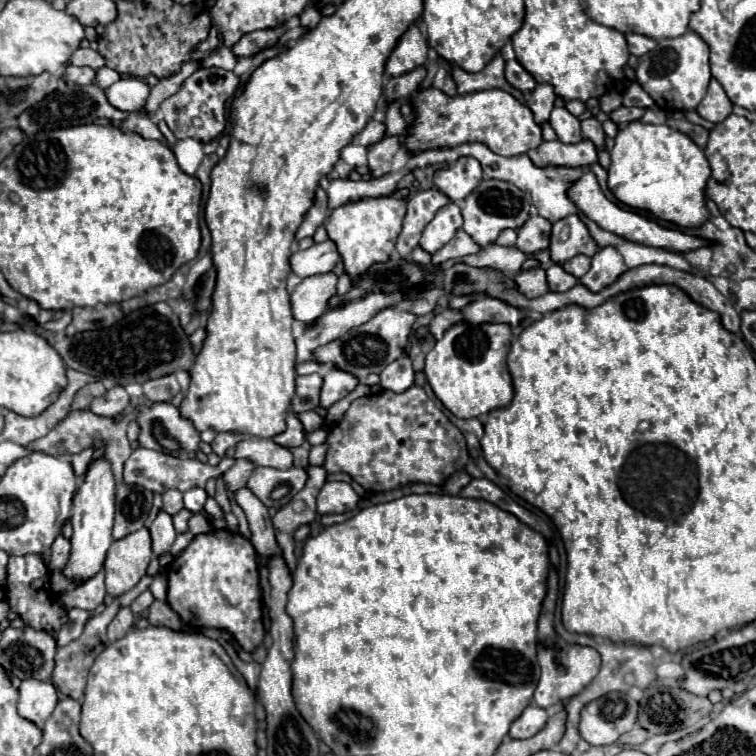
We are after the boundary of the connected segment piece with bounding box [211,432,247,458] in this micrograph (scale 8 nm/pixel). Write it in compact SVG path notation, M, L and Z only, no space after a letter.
M221 432L221 434L217 434L217 438L213 440L213 444L211 444L211 448L213 448L213 452L217 454L217 456L225 456L225 452L227 452L227 448L231 448L231 446L235 446L235 444L239 444L239 440L245 440L247 436L245 434L235 434L235 432Z

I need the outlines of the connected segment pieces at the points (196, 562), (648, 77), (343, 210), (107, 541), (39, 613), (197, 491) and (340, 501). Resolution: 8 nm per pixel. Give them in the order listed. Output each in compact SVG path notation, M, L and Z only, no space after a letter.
M229 530L199 534L169 564L167 578L167 604L179 614L185 626L227 630L245 652L253 652L263 642L257 552L247 538Z
M685 32L679 38L659 40L653 52L647 52L639 58L637 82L643 90L655 100L655 104L663 110L695 110L703 100L707 86L711 80L709 70L709 48L695 32Z
M399 190L385 198L363 198L331 212L327 222L327 234L329 240L335 242L345 272L351 276L353 282L359 280L367 272L367 268L371 268L371 264L387 262L391 258L407 210L403 200L405 196L407 190Z
M95 458L89 462L85 478L73 498L71 522L73 522L73 536L71 536L71 556L65 566L67 578L91 578L95 576L103 562L109 546L113 544L111 528L115 516L115 478L111 472L111 464L105 458Z
M27 554L27 556L9 556L7 564L7 576L1 584L3 588L3 600L7 602L9 610L19 614L25 626L35 630L45 630L51 636L67 624L67 608L59 604L57 594L51 590L51 570L45 564L43 554Z
M191 488L183 494L183 500L185 500L185 508L191 510L191 512L201 512L203 510L203 504L207 500L207 494L203 488Z
M327 482L317 496L319 514L343 514L357 508L359 494L347 482Z

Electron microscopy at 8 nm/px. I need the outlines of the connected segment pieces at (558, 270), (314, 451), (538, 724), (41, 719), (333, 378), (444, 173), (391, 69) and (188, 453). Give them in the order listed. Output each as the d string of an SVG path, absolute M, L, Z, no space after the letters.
M553 264L547 268L547 284L551 292L567 292L571 290L579 280L571 274L567 274L559 264Z
M323 443L318 446L313 446L311 448L310 454L309 454L309 464L311 467L323 464L327 453L327 448L328 446L326 443Z
M535 704L527 706L523 710L523 714L511 724L511 730L509 730L509 736L511 738L519 738L519 740L525 740L525 738L531 738L535 736L537 732L541 732L547 724L547 712Z
M23 680L19 686L19 716L37 724L39 728L47 722L57 706L57 690L51 682Z
M333 368L325 378L323 378L323 388L321 388L321 398L319 398L319 406L321 408L331 408L335 402L339 402L341 398L345 398L355 386L359 384L359 380L339 368Z
M459 158L457 162L437 170L435 186L453 202L467 198L481 182L483 170L475 158Z
M411 26L401 38L395 50L391 52L385 72L389 76L401 76L427 60L427 40L417 26Z
M157 402L137 414L141 426L139 444L175 458L197 458L199 432L193 424L181 418L179 410L169 402Z

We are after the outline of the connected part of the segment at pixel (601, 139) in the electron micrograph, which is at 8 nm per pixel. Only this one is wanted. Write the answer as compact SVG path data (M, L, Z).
M595 118L583 120L583 122L581 122L581 130L583 130L583 136L585 136L587 140L591 140L599 152L605 150L605 132L603 132L601 124L599 124Z

